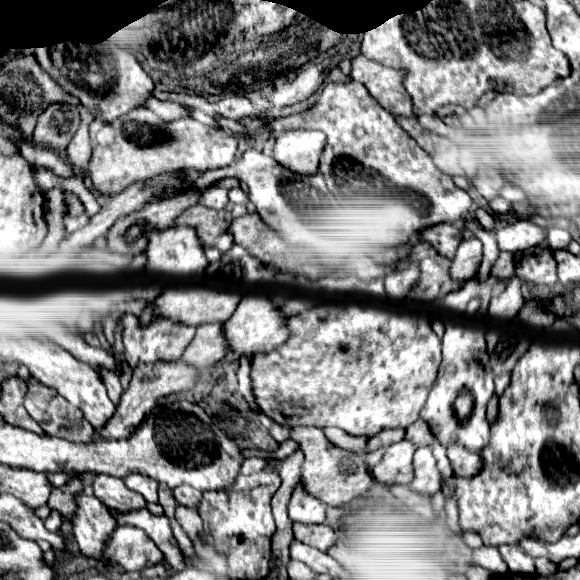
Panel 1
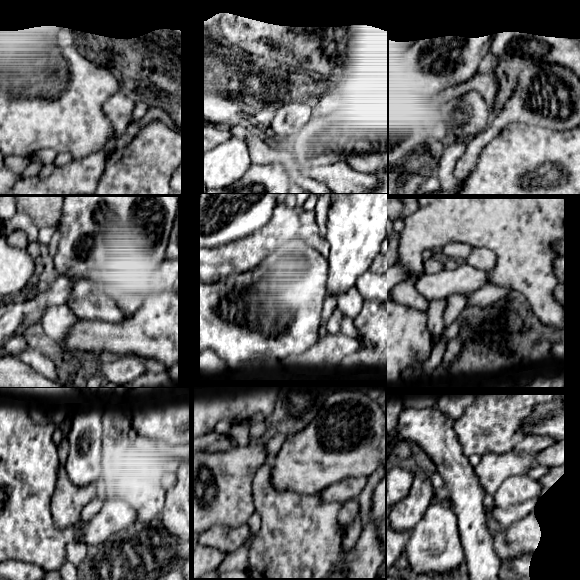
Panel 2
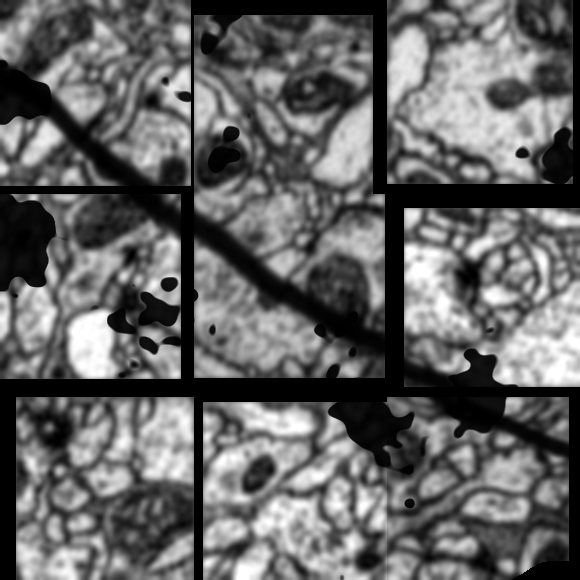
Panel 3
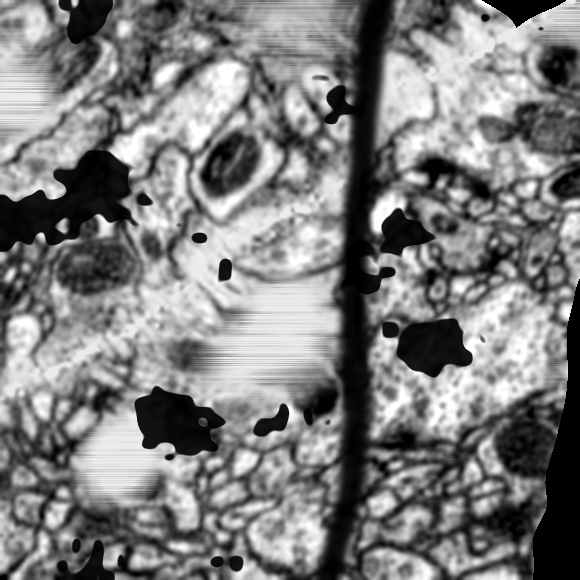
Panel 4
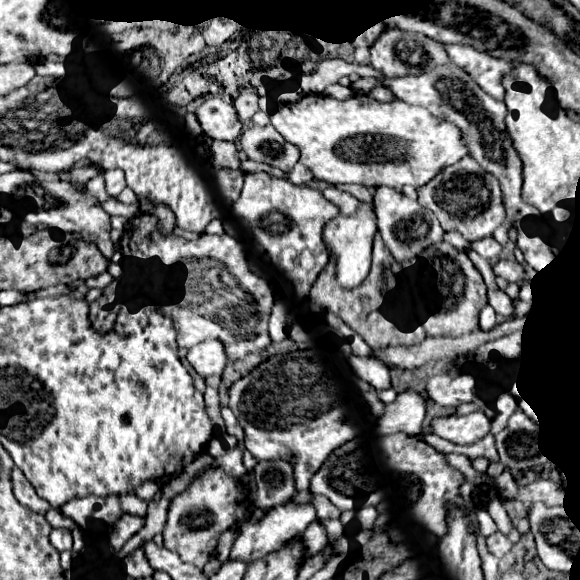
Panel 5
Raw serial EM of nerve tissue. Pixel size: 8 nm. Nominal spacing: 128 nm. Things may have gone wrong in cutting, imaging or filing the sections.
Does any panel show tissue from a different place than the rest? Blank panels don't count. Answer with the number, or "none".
none

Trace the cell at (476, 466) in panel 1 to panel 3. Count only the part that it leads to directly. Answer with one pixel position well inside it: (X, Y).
(68, 498)

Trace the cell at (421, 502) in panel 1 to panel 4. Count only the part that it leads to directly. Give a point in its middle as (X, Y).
(45, 468)

